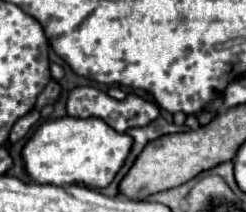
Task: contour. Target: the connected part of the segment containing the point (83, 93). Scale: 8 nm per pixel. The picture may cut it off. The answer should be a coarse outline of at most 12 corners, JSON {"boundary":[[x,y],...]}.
{"boundary":[[99,88],[69,94],[67,114],[101,118],[117,132],[145,126],[159,108],[135,94]]}

